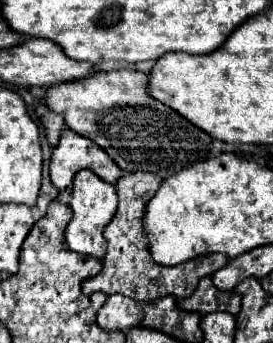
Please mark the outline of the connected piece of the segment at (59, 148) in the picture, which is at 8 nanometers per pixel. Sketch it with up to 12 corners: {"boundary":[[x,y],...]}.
{"boundary":[[66,127],[50,179],[70,191],[80,169],[108,183],[122,175],[102,147]]}

